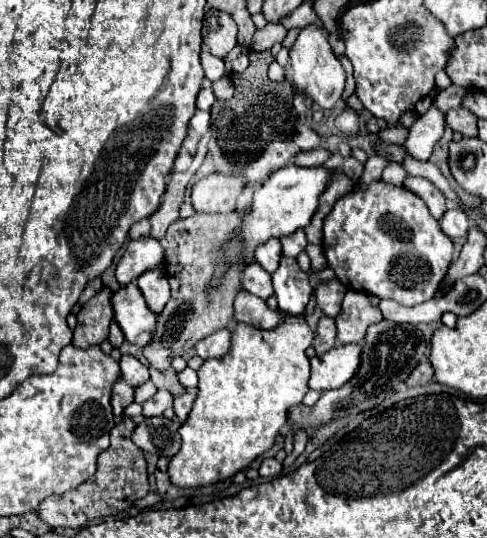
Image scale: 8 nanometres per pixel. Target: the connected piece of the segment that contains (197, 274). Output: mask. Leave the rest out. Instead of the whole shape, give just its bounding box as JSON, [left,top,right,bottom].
[144,208,242,370]

